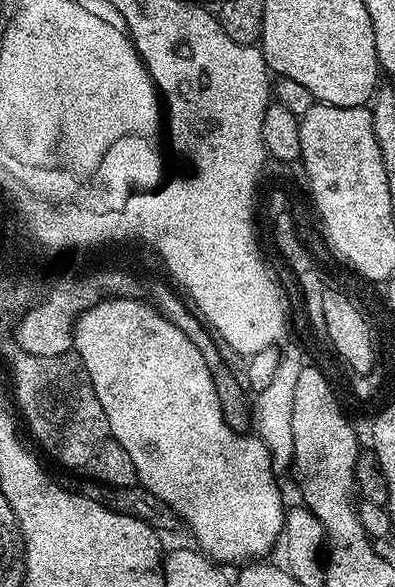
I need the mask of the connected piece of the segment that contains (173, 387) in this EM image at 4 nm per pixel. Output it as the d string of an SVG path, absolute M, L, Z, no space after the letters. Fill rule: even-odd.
M107 298L95 304L79 315L73 324L73 350L77 352L80 360L83 361L84 369L87 370L87 377L92 385L100 405L104 409L104 417L110 418L112 433L118 434L118 440L126 443L128 457L134 458L136 473L142 475L146 486L144 490L152 493L158 499L159 504L165 505L173 511L179 520L186 522L188 530L194 534L193 542L197 550L203 555L209 555L215 563L227 565L226 563L238 563L245 565L251 561L261 560L270 550L275 550L282 534L282 522L286 519L287 508L282 507L282 491L278 488L278 479L274 458L270 455L270 450L253 433L239 433L233 427L229 427L224 421L224 413L220 409L220 401L216 397L216 385L213 375L205 358L200 355L200 349L192 345L188 337L180 331L170 320L158 312L157 308L151 306L149 302L141 299Z

